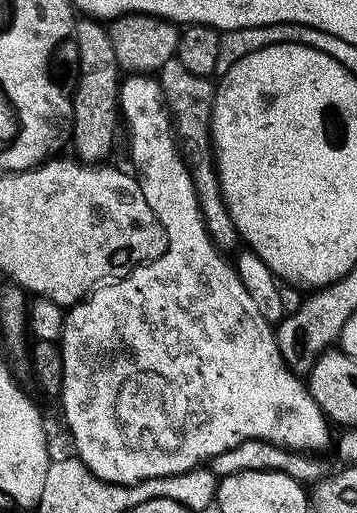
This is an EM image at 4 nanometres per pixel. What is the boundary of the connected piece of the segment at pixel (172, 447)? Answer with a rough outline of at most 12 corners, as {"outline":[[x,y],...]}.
{"outline":[[121,82],[165,253],[65,313],[109,484],[331,422],[205,226],[161,82]]}

